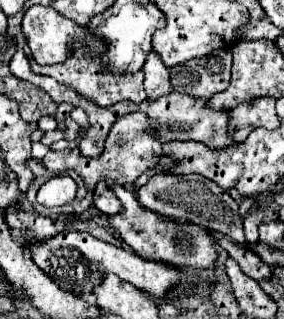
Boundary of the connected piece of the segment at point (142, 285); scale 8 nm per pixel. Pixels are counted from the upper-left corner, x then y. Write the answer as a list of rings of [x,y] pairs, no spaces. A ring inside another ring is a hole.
[[[64,228],[54,238],[46,240],[30,238],[28,248],[32,252],[32,260],[36,262],[36,266],[42,268],[46,274],[50,274],[50,278],[58,282],[58,288],[78,296],[84,292],[92,292],[92,288],[102,282],[104,272],[114,272],[120,280],[126,280],[136,288],[154,296],[164,296],[164,292],[178,282],[178,272],[174,268],[168,268],[166,264],[158,264],[152,260],[144,260],[130,248],[106,244],[86,232],[78,232],[72,228]]]

